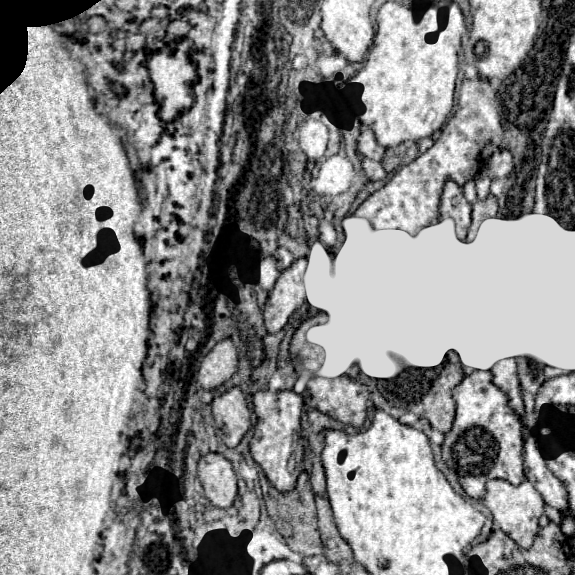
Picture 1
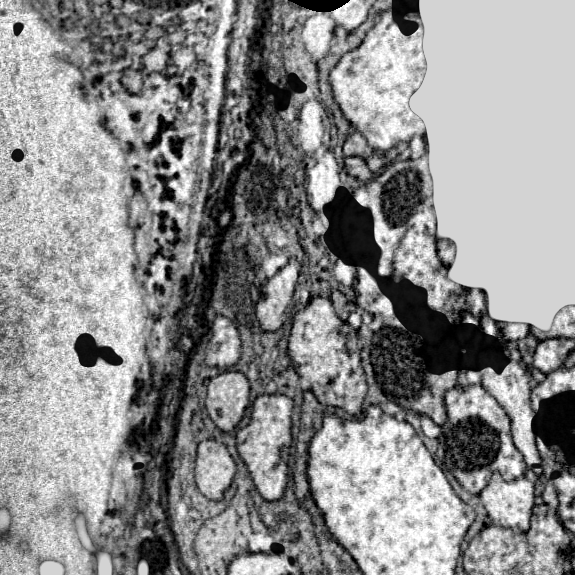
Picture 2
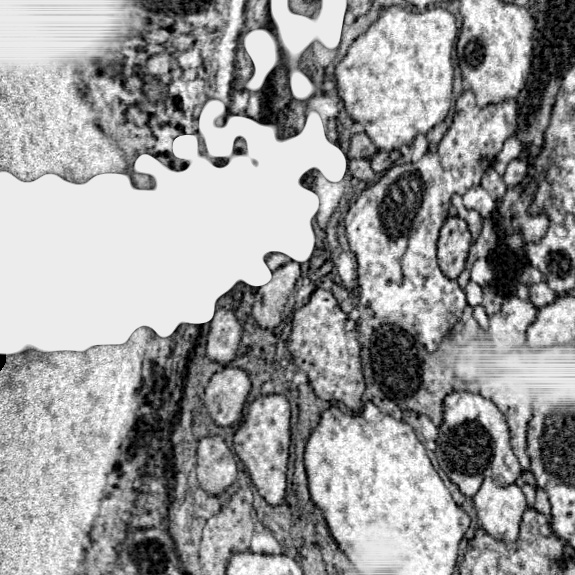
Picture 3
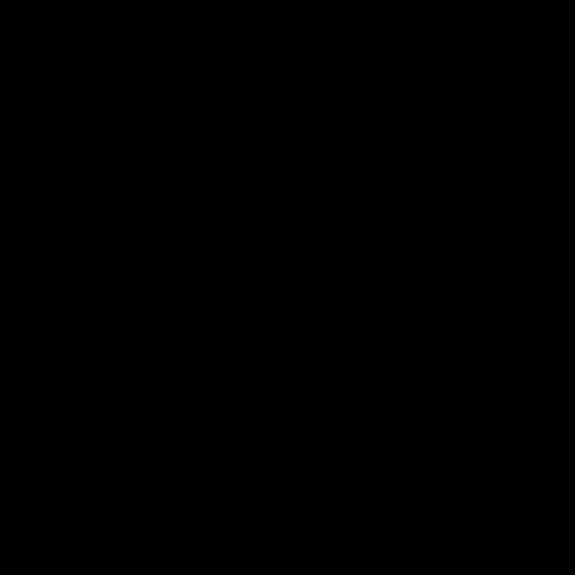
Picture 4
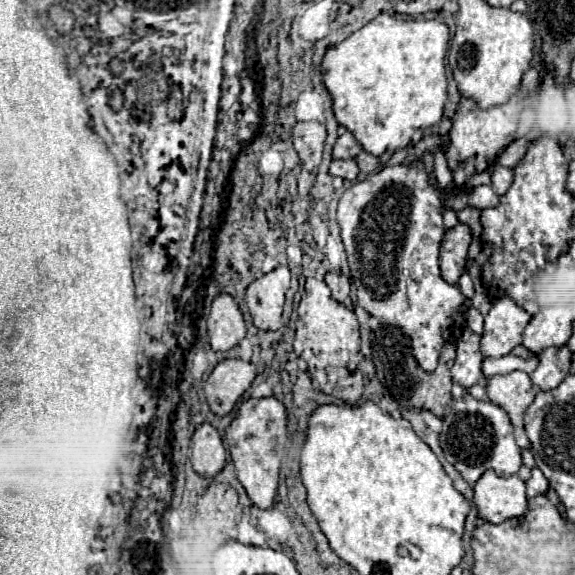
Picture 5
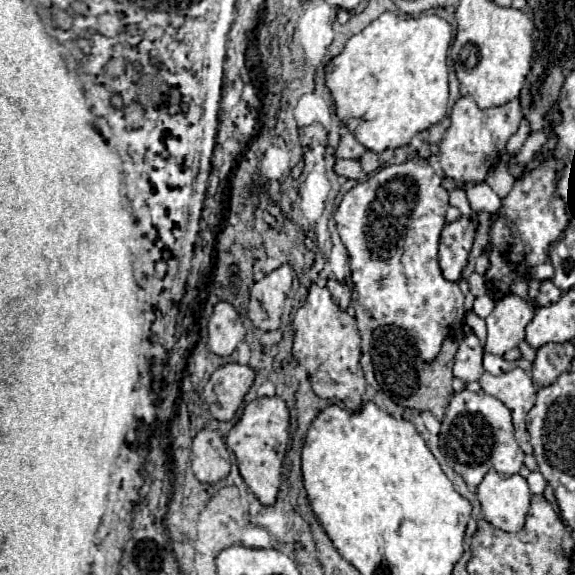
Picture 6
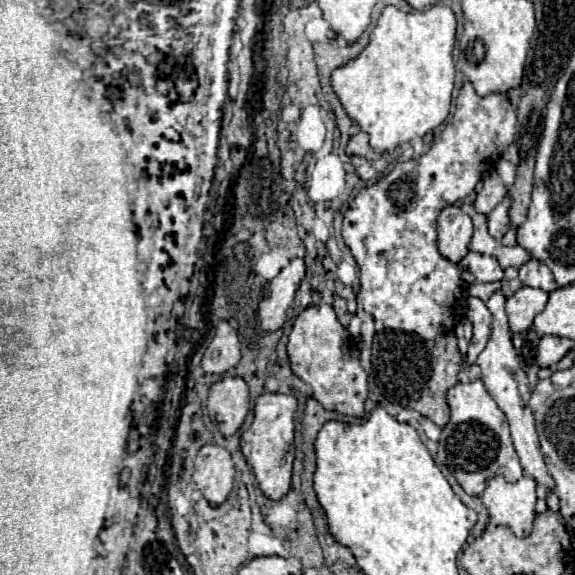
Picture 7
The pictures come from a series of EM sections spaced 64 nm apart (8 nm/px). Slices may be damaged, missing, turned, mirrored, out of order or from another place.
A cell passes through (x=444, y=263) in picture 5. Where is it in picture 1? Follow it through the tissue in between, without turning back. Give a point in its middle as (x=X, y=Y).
(x=455, y=212)

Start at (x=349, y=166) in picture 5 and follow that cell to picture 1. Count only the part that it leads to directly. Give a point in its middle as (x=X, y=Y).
(x=375, y=171)

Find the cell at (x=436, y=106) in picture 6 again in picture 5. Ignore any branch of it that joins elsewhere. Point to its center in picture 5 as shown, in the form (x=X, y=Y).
(x=389, y=79)

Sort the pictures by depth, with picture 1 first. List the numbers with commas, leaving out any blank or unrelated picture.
1, 7, 2, 3, 6, 5

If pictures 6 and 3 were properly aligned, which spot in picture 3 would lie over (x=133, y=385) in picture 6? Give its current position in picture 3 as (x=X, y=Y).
(x=135, y=386)

